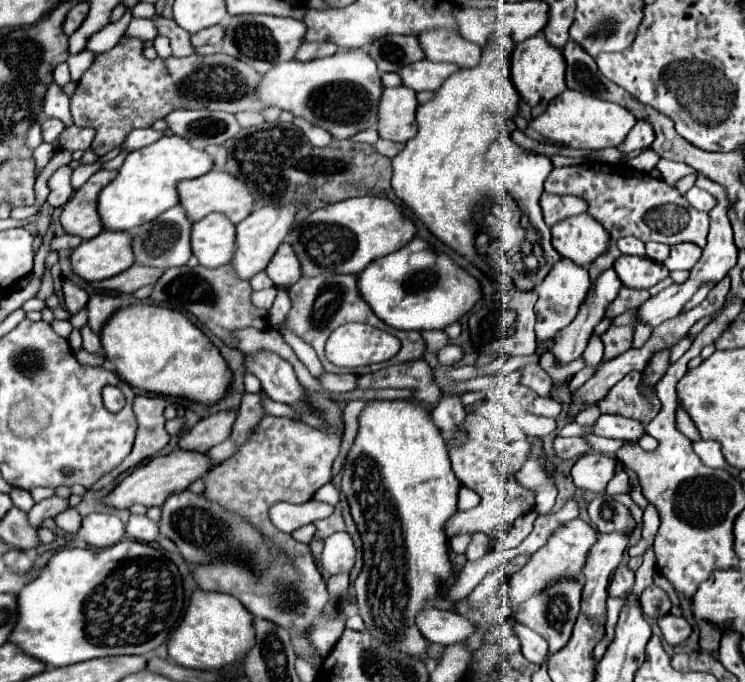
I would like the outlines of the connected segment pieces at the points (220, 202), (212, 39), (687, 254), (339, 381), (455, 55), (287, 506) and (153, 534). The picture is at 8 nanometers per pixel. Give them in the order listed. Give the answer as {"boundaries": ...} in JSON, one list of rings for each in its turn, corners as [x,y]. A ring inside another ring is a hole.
{"boundaries":[[[[209,171],[203,177],[197,179],[189,179],[189,181],[181,181],[177,185],[177,193],[179,193],[179,205],[185,209],[185,215],[189,215],[191,223],[197,223],[201,217],[209,215],[209,213],[223,213],[231,223],[241,223],[253,209],[253,197],[247,191],[247,187],[235,179],[233,175],[225,173],[225,171]]],[[[213,25],[213,27],[207,27],[207,29],[191,35],[191,43],[193,45],[219,45],[223,37],[225,37],[225,27]]],[[[677,243],[677,247],[671,247],[671,255],[665,259],[665,267],[669,271],[675,269],[691,269],[701,257],[701,247],[695,243]]],[[[325,373],[319,381],[321,381],[321,385],[325,389],[335,391],[335,393],[343,393],[343,391],[357,389],[357,375],[353,375],[353,373],[339,373],[339,375]]],[[[443,29],[427,31],[425,35],[419,35],[419,43],[429,61],[445,61],[459,67],[477,67],[481,59],[479,45],[463,39],[459,33],[449,33]]],[[[311,499],[309,503],[301,503],[301,505],[291,505],[291,503],[275,503],[271,509],[269,509],[269,515],[271,515],[271,521],[275,523],[277,529],[285,531],[285,533],[291,533],[307,523],[313,523],[313,521],[319,521],[319,519],[325,519],[333,513],[333,505],[329,503],[321,503],[321,501],[315,501]]],[[[131,515],[129,523],[127,523],[127,535],[135,541],[143,541],[143,543],[153,543],[159,537],[157,525],[145,517],[145,515]]]]}

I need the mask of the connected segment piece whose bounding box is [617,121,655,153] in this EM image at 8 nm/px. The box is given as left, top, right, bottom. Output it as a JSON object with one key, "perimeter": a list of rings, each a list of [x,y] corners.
{"perimeter":[[[637,121],[637,125],[629,131],[629,135],[625,137],[625,143],[621,143],[621,147],[617,147],[621,153],[629,153],[635,149],[645,149],[653,143],[655,135],[653,135],[653,127],[647,121]]]}

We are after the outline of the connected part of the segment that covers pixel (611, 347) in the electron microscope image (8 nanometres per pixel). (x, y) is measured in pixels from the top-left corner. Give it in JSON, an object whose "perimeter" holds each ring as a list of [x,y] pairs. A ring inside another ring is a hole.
{"perimeter":[[[625,325],[625,327],[609,327],[603,333],[603,343],[605,343],[605,357],[603,361],[609,361],[621,353],[625,353],[627,349],[631,349],[631,339],[633,339],[633,327]]]}

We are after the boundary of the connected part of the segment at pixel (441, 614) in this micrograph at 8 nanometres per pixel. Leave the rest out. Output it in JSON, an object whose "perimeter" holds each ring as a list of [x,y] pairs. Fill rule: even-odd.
{"perimeter":[[[425,609],[417,617],[419,631],[431,643],[451,647],[455,643],[465,643],[473,633],[475,625],[465,615],[441,609]]]}

